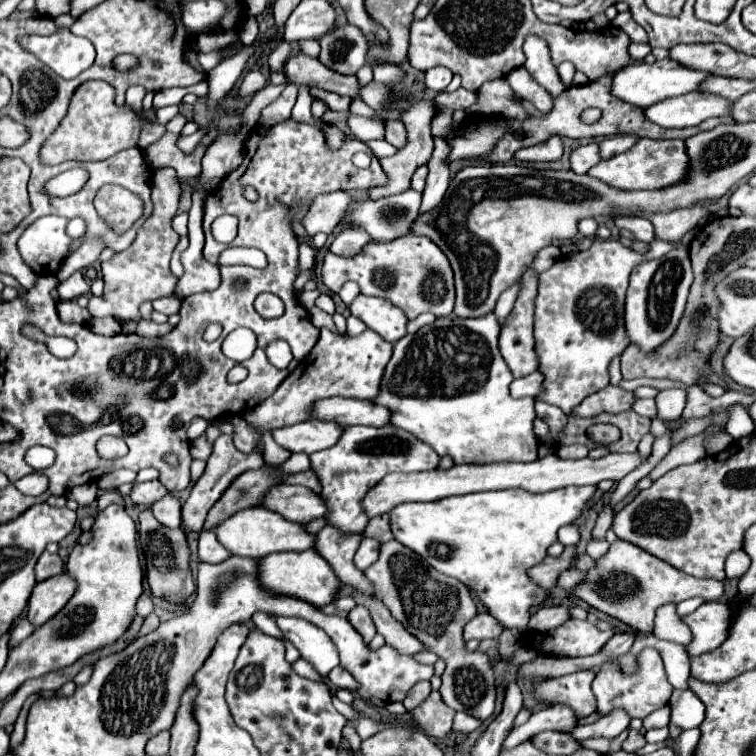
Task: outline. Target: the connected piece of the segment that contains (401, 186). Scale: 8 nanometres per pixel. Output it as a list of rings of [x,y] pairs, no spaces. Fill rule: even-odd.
[[[416,101],[412,105],[412,109],[408,109],[404,115],[402,115],[402,123],[408,131],[408,145],[398,149],[396,155],[392,157],[386,157],[386,159],[380,159],[382,163],[382,169],[386,171],[386,177],[388,177],[388,183],[384,187],[376,187],[376,189],[370,189],[370,197],[372,199],[380,199],[380,197],[386,197],[386,195],[394,195],[394,193],[402,193],[402,191],[408,191],[410,189],[410,179],[412,179],[412,173],[428,163],[428,159],[432,157],[432,149],[434,149],[434,139],[432,139],[432,133],[430,133],[430,123],[432,123],[432,117],[436,115],[436,107],[432,101]]]

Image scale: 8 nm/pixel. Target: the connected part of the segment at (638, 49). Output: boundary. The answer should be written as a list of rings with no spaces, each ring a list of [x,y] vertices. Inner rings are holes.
[[[632,43],[628,51],[630,51],[630,55],[632,55],[634,61],[640,61],[640,59],[644,59],[652,51],[652,47],[646,45],[646,43]]]

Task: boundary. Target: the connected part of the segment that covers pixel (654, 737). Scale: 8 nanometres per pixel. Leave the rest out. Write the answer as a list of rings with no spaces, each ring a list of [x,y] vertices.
[[[662,727],[662,729],[650,729],[644,733],[644,739],[648,743],[662,743],[668,739],[668,727]]]

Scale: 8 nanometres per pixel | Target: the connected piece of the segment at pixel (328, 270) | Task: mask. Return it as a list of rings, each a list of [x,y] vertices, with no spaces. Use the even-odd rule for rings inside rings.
[[[414,233],[390,243],[368,243],[362,253],[350,259],[328,251],[322,267],[322,279],[334,293],[338,293],[346,281],[356,281],[364,295],[376,295],[392,301],[408,319],[416,319],[426,311],[436,317],[446,317],[454,311],[454,273],[450,261],[436,243]]]

